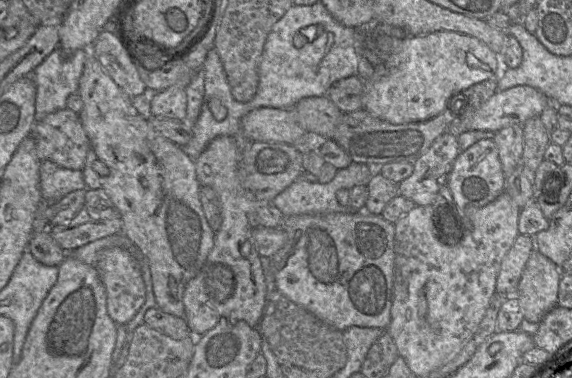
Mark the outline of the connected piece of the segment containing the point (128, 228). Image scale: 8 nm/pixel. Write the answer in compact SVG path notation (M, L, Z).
M93 47L83 50L87 57L77 91L83 101L83 108L78 115L89 138L90 147L109 170L109 174L101 179L102 189L121 215L123 234L149 264L156 307L165 313L184 318L183 294L186 285L203 267L214 246L215 235L202 209L195 160L180 146L157 132L148 120L137 112L131 98L105 72L93 55Z

